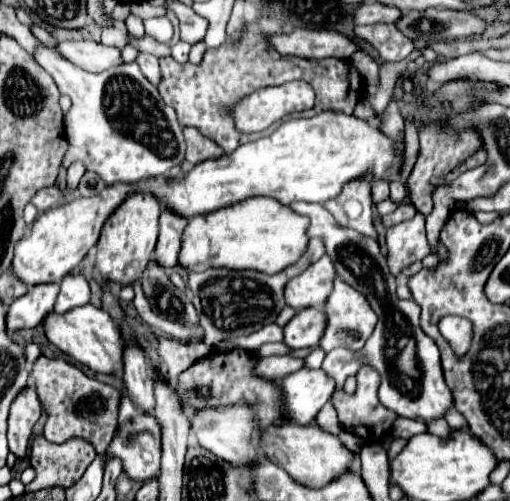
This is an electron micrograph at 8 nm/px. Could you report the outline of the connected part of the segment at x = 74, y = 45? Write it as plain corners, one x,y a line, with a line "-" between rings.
62,41
56,49
72,65
90,73
100,73
122,63
118,47
108,47
96,41

